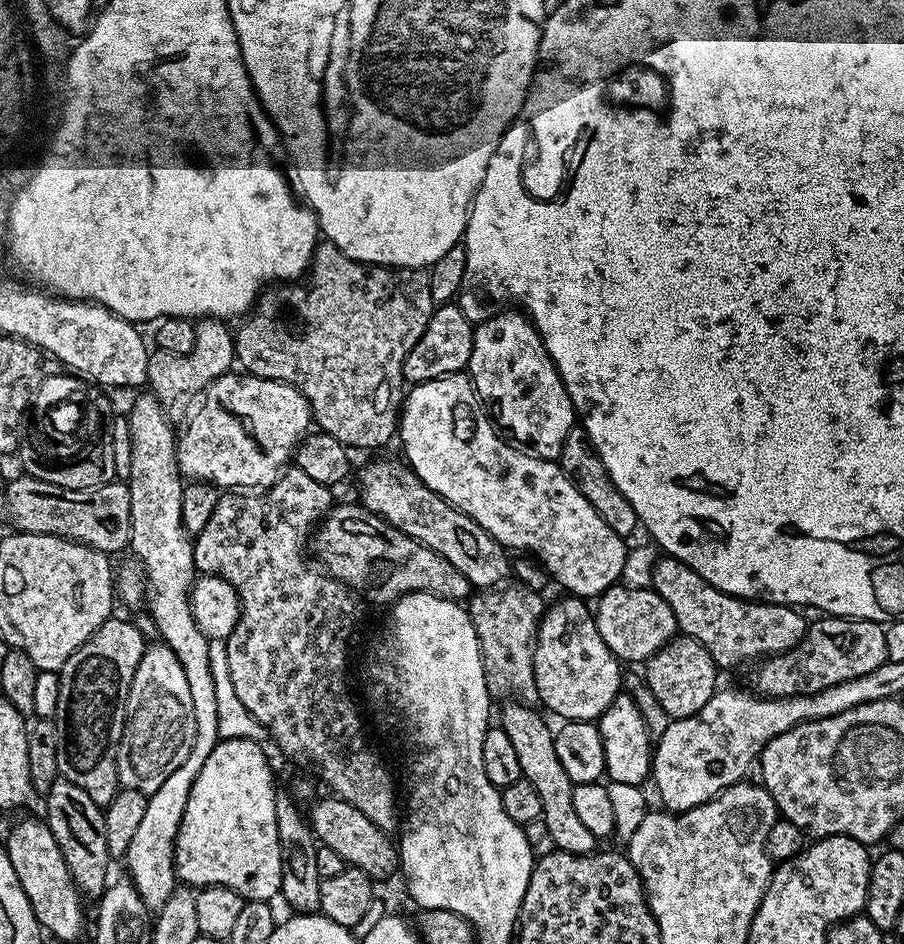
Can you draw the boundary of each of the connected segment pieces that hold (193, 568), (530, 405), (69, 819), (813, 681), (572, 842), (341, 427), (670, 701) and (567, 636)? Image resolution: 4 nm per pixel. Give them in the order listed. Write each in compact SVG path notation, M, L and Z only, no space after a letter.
M152 394L138 397L132 404L132 413L127 413L126 419L130 426L130 438L132 439L130 474L126 478L130 490L130 518L132 519L130 548L136 551L137 558L141 560L139 563L146 577L146 605L148 604L153 618L156 619L156 628L160 631L159 639L167 644L170 650L174 650L178 662L182 662L182 672L186 674L186 682L190 682L190 702L194 702L194 722L196 723L194 746L190 754L186 754L186 762L182 762L182 766L178 766L178 770L174 770L174 774L170 774L170 778L166 778L166 782L158 786L158 790L150 793L146 802L146 815L142 818L142 823L130 842L130 850L126 857L129 872L127 875L138 890L142 902L146 902L149 910L158 910L178 886L176 839L180 833L182 818L186 814L186 806L190 802L190 790L194 790L194 782L198 774L202 774L202 766L206 766L206 758L210 758L214 746L221 743L222 739L218 728L218 694L208 653L210 641L198 626L198 622L192 617L190 593L197 579L198 569L193 541L189 533L184 531L182 522L182 494L185 481L182 479L180 463L176 461L178 436L175 431L172 433L172 428L168 425L169 413L164 411L164 407L156 401L156 397Z
M523 311L520 312L504 312L501 316L492 316L489 320L475 325L470 362L466 372L471 379L472 387L476 389L476 395L487 403L489 400L500 411L501 422L521 440L521 445L527 446L543 460L559 461L560 451L566 442L566 434L570 434L578 420L576 408L570 402L570 394L542 342L540 331Z
M63 778L52 783L46 799L49 804L46 823L50 826L50 834L54 834L54 842L58 842L58 850L62 850L62 858L66 858L76 887L85 897L99 898L110 883L106 822L101 805L96 804L82 786L74 786L74 782Z
M825 615L824 620L812 620L808 632L790 650L777 656L767 657L759 665L756 672L755 691L769 698L778 696L809 696L815 692L826 690L830 686L838 686L838 682L850 682L850 678L862 678L862 674L870 674L870 670L878 670L887 662L885 625L874 620L853 620L846 616Z
M508 702L500 712L498 727L506 730L514 751L518 754L518 766L523 779L538 790L538 798L542 798L542 825L548 831L555 847L570 854L591 854L597 851L598 841L586 826L582 826L578 814L574 814L574 794L572 779L562 770L562 762L558 762L558 750L553 729L535 711L535 707L523 702Z
M320 242L316 245L316 253L312 255L311 265L302 282L288 282L283 286L272 286L261 291L250 315L243 321L245 324L240 329L238 327L235 329L236 360L239 367L241 364L244 367L241 369L249 376L261 376L263 380L277 380L299 390L312 408L312 414L319 431L338 438L338 442L342 442L352 450L355 448L380 448L391 436L393 439L397 435L398 413L401 411L406 395L404 363L410 350L414 350L418 338L422 338L433 311L431 278L425 269L386 268L383 264L363 264L346 254L342 254L342 250L338 250L338 246Z
M681 635L662 647L649 659L644 668L644 677L654 697L662 704L668 717L681 720L693 716L718 690L719 668L713 656L696 639Z
M571 594L565 595L563 597L565 600L560 600L557 604L549 603L544 610L544 616L540 620L540 628L536 632L536 647L532 649L534 654L534 682L536 683L536 695L538 697L539 703L545 704L550 711L556 716L564 716L565 721L569 720L586 720L589 722L599 721L600 715L603 714L605 710L610 706L610 702L614 702L616 696L621 695L622 685L622 664L621 661L616 659L615 654L606 646L606 642L602 642L602 634L598 634L598 626L596 625L596 618L591 607L588 608L583 599L578 596Z

